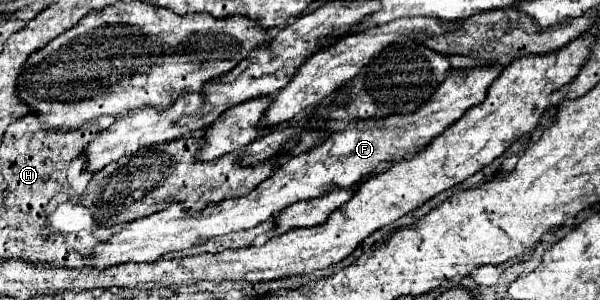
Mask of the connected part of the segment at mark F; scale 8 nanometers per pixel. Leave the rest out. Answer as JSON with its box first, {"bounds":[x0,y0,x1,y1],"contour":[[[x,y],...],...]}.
{"bounds":[89,64,501,270],"contour":[[[501,64],[471,68],[469,72],[453,70],[447,80],[433,92],[433,96],[421,104],[415,112],[409,114],[393,114],[383,120],[357,120],[349,122],[347,128],[333,132],[325,142],[315,146],[313,150],[289,158],[277,172],[273,172],[263,184],[259,184],[253,192],[243,198],[223,200],[223,204],[213,204],[199,212],[199,216],[187,216],[179,204],[171,204],[165,210],[139,218],[119,232],[115,232],[107,242],[99,242],[89,254],[89,264],[93,268],[105,270],[109,266],[127,264],[127,262],[155,262],[163,258],[163,254],[175,250],[187,250],[207,238],[223,236],[227,232],[253,228],[271,216],[277,216],[283,208],[309,198],[319,198],[333,188],[355,188],[365,182],[367,176],[373,176],[381,170],[381,164],[389,166],[395,160],[403,160],[419,150],[423,150],[433,138],[445,132],[453,122],[457,122],[465,110],[477,106],[485,100],[487,88],[499,76]]]}

